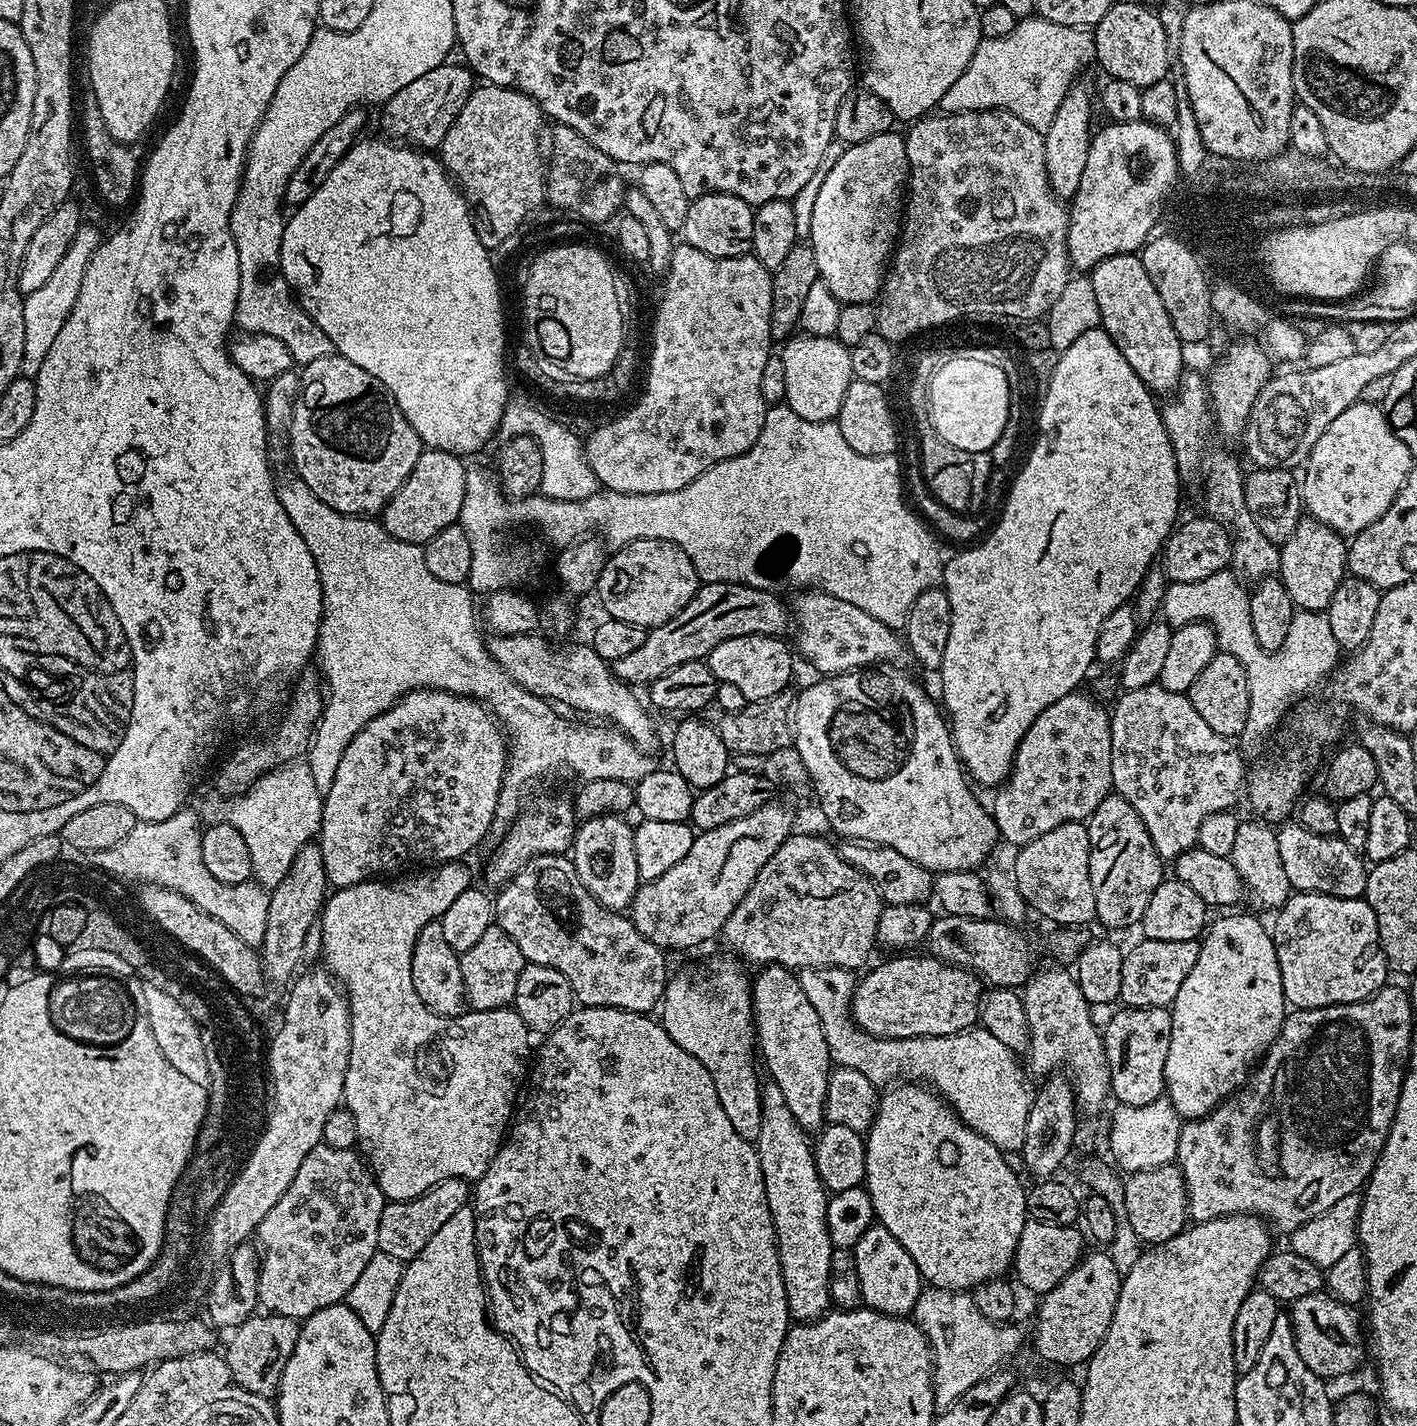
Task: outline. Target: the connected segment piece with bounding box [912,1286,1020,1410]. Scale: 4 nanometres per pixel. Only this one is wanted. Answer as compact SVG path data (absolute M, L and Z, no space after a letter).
M925 1287L912 1316L932 1347L934 1402L940 1410L954 1406L954 1402L974 1386L974 1382L983 1380L989 1372L1001 1367L1007 1361L1004 1359L1020 1348L1020 1332L1015 1323L996 1323L986 1318L968 1292Z

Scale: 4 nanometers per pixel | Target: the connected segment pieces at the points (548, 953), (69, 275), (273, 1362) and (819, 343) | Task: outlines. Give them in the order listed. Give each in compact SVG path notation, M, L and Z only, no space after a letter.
M567 855L535 856L530 862L526 862L526 866L522 866L522 870L518 870L518 874L514 874L514 878L509 880L497 892L500 893L495 893L494 896L495 923L502 930L506 930L506 934L510 934L510 938L514 938L514 942L518 942L518 950L522 950L527 963L550 966L551 968L557 968L562 974L566 974L566 982L570 982L572 995L577 1005L586 1008L621 1008L627 1012L648 1014L653 1011L652 1007L655 1009L663 1001L664 988L668 985L670 979L668 964L664 961L664 956L666 956L665 949L654 946L654 942L650 942L645 936L638 934L638 930L627 915L612 912L608 908L602 907L590 894L590 890L586 890L586 886L576 877L576 867L572 865L572 861Z
M88 222L81 223L78 234L74 234L74 242L66 250L66 255L62 257L62 262L54 269L54 274L38 286L38 290L27 293L24 297L24 313L26 314L26 342L22 346L22 366L23 375L34 378L46 362L46 354L50 354L50 346L54 338L58 338L62 331L62 325L66 323L66 318L70 318L70 310L74 310L74 301L78 299L78 286L82 286L82 274L86 274L86 266L98 250L102 239L102 233Z
M253 1314L231 1333L228 1349L222 1352L228 1369L241 1388L250 1390L259 1396L271 1397L279 1389L282 1370L294 1354L294 1344L298 1342L300 1324L288 1316L275 1314Z
M796 334L783 341L778 355L786 368L786 406L798 414L798 418L806 418L806 422L826 422L835 420L842 410L842 398L846 398L846 386L853 380L850 366L850 348L835 336L810 336Z

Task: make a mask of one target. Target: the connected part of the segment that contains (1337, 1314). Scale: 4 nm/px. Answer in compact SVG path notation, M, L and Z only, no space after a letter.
M1324 1290L1291 1305L1290 1315L1298 1354L1302 1354L1302 1362L1306 1362L1306 1366L1310 1366L1310 1370L1321 1378L1348 1376L1363 1362L1364 1356L1366 1360L1366 1332L1361 1317L1359 1320L1352 1312L1349 1305Z

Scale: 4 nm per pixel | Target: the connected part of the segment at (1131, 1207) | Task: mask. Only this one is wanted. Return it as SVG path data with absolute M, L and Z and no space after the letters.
M1175 1163L1133 1172L1123 1181L1122 1187L1130 1226L1134 1226L1134 1234L1138 1234L1145 1245L1166 1242L1183 1232L1189 1223L1186 1182Z

